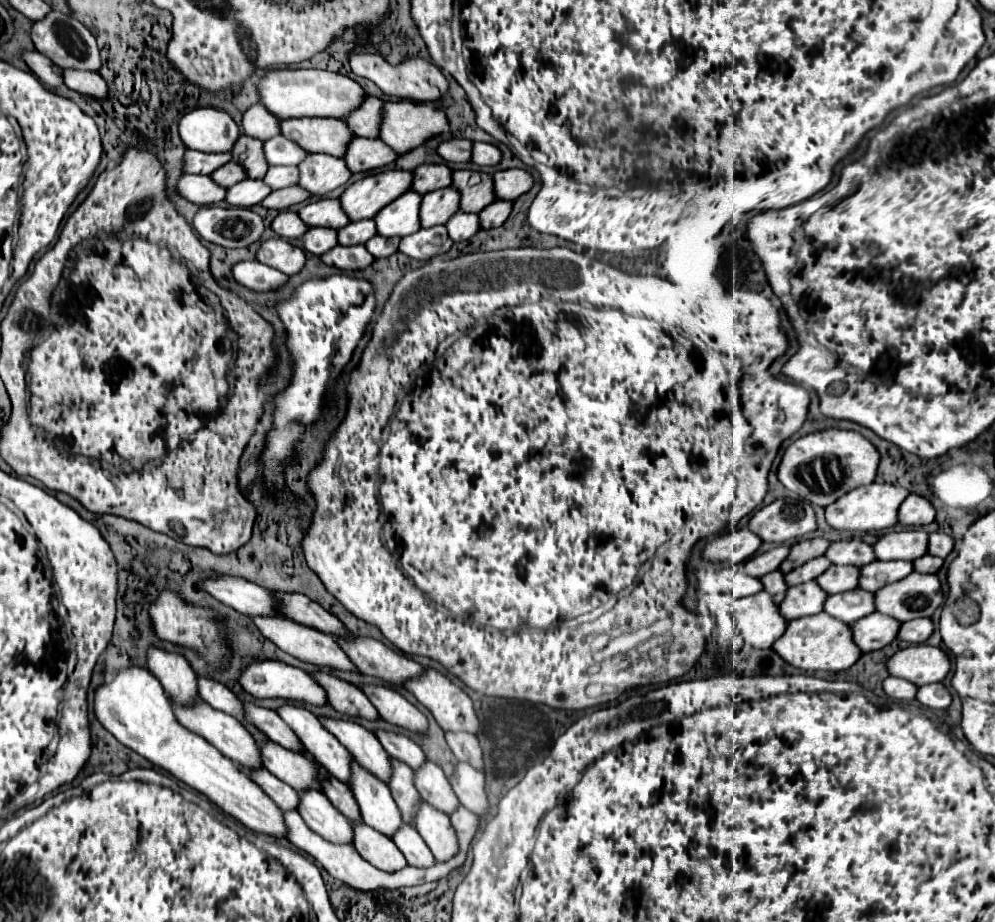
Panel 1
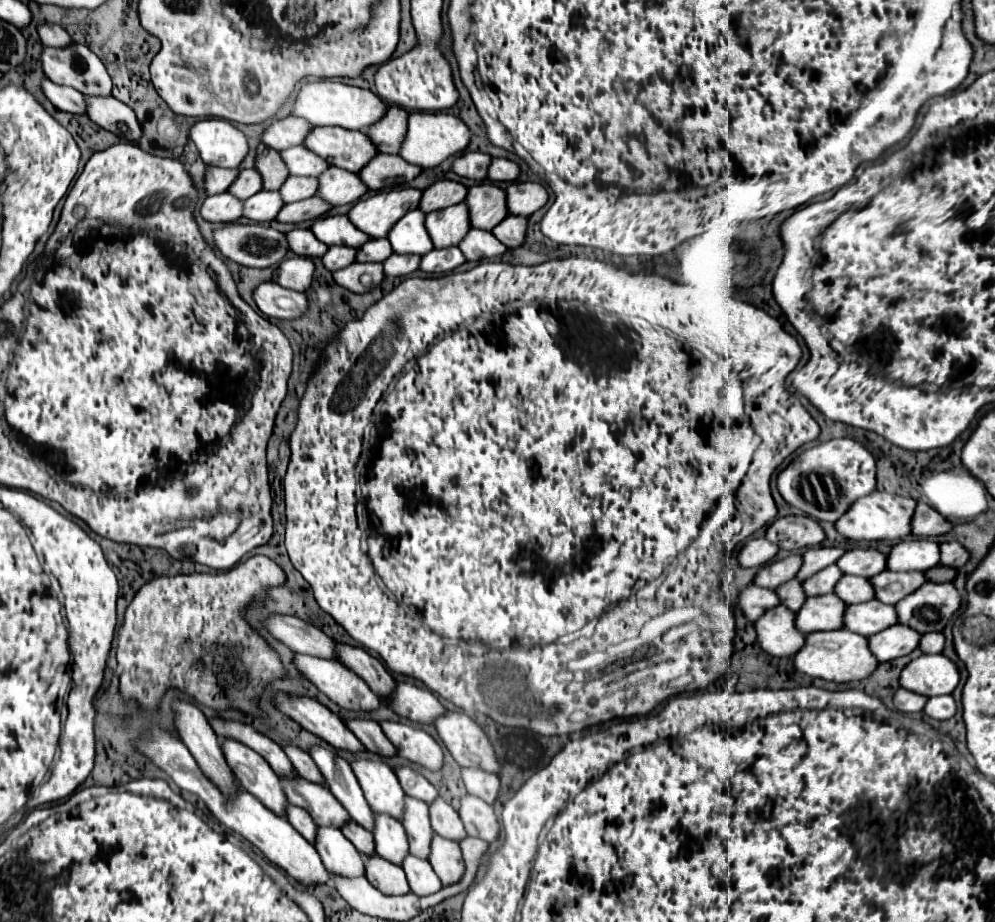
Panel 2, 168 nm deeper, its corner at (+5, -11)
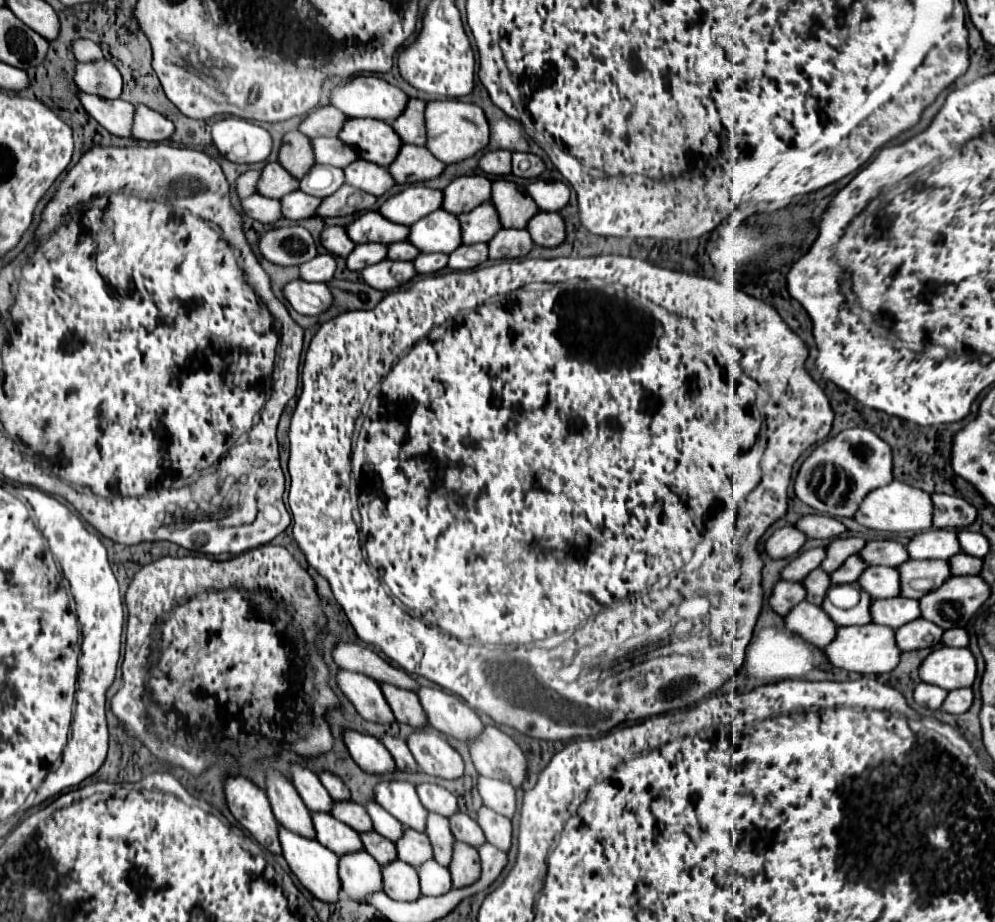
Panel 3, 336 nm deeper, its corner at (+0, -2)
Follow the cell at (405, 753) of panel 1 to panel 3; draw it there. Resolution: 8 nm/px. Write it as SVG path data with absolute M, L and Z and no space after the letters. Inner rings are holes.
M419 784L417 786L417 794L421 798L421 804L435 814L441 814L445 818L451 818L451 814L457 814L457 798L447 792L445 788L437 786L437 784Z

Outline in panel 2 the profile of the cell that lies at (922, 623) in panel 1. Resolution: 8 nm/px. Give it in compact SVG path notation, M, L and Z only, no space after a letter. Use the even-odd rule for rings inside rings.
M924 633L918 647L922 653L940 653L944 649L944 635L942 633Z

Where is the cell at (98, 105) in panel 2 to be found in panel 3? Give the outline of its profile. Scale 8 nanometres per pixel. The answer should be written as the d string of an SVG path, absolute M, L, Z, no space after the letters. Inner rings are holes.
M135 106L135 122L133 122L133 136L145 142L163 142L169 140L175 132L175 126L163 114L147 108Z

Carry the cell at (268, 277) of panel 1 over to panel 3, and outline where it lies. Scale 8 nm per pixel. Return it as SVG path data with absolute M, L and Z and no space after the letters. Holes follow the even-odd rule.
M305 280L289 282L285 286L285 298L299 314L307 314L307 316L323 314L333 304L333 294L327 284L305 282Z

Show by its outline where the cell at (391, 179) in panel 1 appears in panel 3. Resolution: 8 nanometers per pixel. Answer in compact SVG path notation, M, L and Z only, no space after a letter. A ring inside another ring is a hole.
M411 184L405 186L399 194L391 196L383 206L381 214L397 224L411 226L411 222L417 222L419 218L439 210L443 204L443 192L431 190L423 184Z

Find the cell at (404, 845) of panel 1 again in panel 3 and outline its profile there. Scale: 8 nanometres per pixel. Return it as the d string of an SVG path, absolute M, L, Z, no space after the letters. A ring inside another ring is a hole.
M435 860L425 862L419 866L419 878L421 878L421 892L425 896L439 896L447 894L451 890L451 874L445 866L439 866Z

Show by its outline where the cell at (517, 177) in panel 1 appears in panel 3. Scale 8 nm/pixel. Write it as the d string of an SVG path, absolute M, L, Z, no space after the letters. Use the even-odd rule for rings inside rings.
M547 180L531 182L527 186L527 192L545 212L559 212L561 208L567 206L571 196L571 190L563 182L547 182Z

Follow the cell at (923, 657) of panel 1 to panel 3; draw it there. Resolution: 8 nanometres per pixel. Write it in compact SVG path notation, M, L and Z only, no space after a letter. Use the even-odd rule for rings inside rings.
M935 648L921 664L919 676L927 684L935 684L943 690L955 690L973 686L977 676L977 664L969 648Z

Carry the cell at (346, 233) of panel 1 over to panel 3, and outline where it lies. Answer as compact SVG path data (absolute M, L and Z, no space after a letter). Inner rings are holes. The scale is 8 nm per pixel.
M411 242L389 244L389 258L393 258L393 260L411 262L411 258L415 258L415 254L421 254L421 250L415 250L415 246L411 246Z

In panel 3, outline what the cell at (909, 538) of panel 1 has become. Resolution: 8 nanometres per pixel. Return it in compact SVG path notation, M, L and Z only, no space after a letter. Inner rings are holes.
M931 528L927 532L921 532L907 544L907 552L911 558L917 558L917 560L921 558L949 560L961 552L957 530Z

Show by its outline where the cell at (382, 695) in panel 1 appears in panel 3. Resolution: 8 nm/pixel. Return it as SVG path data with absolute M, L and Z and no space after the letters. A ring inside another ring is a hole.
M417 730L407 738L407 746L417 760L419 768L435 778L457 780L463 776L461 754L437 732L437 730Z

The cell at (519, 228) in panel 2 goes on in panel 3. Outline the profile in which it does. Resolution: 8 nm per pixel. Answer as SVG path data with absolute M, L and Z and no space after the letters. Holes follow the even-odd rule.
M539 212L535 218L529 220L527 230L537 246L555 248L561 246L567 238L565 220L557 212Z

